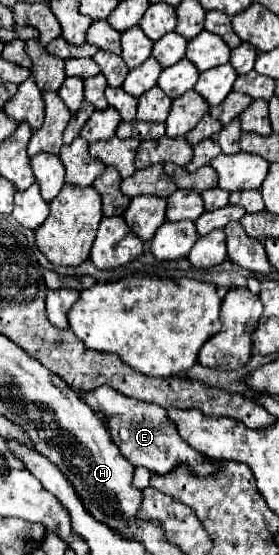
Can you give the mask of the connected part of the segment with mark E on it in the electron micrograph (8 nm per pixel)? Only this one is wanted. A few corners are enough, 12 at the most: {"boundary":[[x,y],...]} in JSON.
{"boundary":[[112,387],[80,391],[134,465],[196,475],[214,465],[176,433],[166,409]]}

